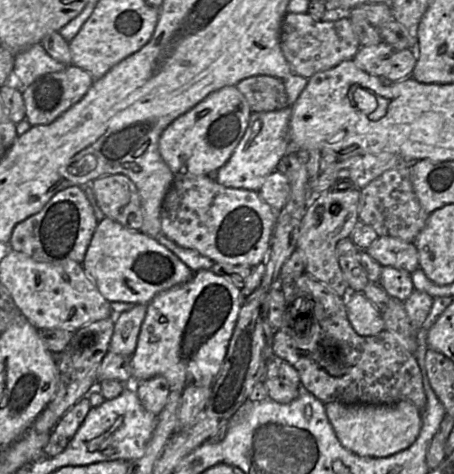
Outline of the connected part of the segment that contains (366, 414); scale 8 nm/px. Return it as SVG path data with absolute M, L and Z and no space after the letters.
M329 402L325 411L341 445L365 457L388 457L408 448L421 429L421 411L411 402L393 404L345 404Z

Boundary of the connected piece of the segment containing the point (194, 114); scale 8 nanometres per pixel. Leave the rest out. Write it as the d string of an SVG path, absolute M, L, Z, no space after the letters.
M231 85L210 93L173 120L161 133L158 148L174 179L207 175L223 166L243 137L251 114L244 96Z

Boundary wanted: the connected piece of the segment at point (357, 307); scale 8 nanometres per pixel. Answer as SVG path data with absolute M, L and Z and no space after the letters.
M350 291L346 310L352 328L360 336L374 336L385 329L382 313L362 292Z

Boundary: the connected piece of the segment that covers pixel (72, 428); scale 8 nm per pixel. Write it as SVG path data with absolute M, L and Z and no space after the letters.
M86 396L81 398L64 414L51 433L45 447L45 457L54 457L67 447L82 425L90 409L89 399Z

